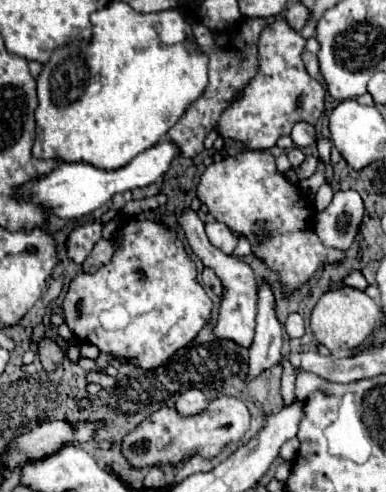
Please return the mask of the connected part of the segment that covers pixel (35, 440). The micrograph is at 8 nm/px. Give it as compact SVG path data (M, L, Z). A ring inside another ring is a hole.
M53 420L49 424L41 424L37 432L29 432L29 436L19 436L7 452L1 456L5 460L5 468L13 470L17 464L25 464L29 460L41 460L41 456L49 456L49 452L57 452L67 442L85 442L91 440L99 424L81 422L77 428L65 424L65 420Z

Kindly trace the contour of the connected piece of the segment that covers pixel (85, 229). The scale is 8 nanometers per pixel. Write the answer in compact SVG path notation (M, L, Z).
M93 222L93 224L79 226L71 232L69 242L67 242L67 254L73 262L77 262L77 264L85 262L85 258L93 250L93 246L101 240L101 228L103 228L101 224Z

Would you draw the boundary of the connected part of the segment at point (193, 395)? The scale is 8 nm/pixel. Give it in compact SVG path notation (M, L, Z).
M191 388L191 390L183 392L183 394L179 394L175 406L177 406L179 412L185 414L185 416L197 414L197 412L203 412L203 410L207 408L207 396L205 396L201 390Z

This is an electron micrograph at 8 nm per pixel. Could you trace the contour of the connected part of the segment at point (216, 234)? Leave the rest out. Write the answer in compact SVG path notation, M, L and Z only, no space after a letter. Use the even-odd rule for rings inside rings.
M207 222L205 232L207 232L211 244L215 248L219 248L221 252L225 252L225 254L231 254L233 248L237 246L237 236L233 236L229 232L229 228L225 224L221 224L221 222Z

